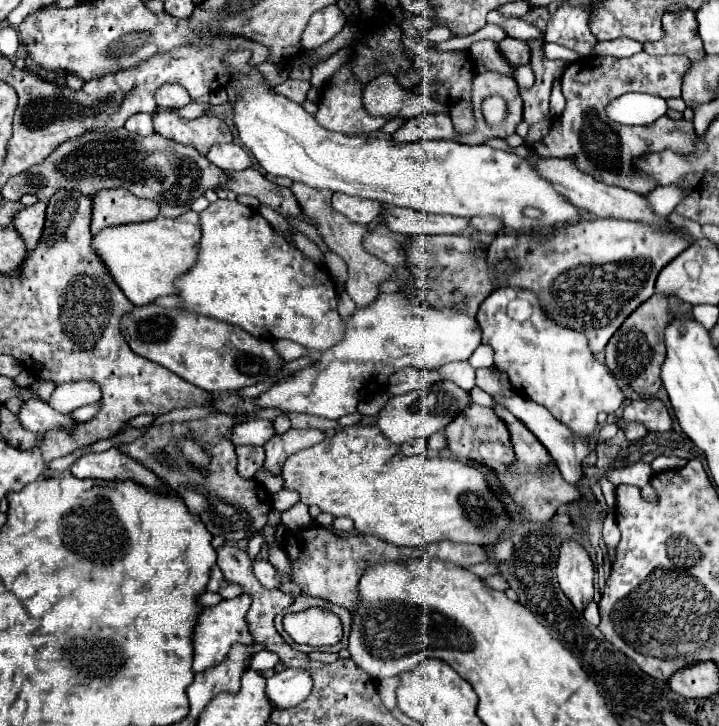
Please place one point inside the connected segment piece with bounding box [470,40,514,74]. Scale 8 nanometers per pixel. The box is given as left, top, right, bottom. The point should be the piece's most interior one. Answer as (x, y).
(485, 51)

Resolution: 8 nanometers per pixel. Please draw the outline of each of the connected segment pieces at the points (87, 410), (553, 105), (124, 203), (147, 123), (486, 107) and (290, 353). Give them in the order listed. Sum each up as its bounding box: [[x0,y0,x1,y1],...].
[[72,402,100,422],[550,80,564,118],[92,188,160,234],[126,114,154,136],[482,96,506,124],[274,340,308,362]]

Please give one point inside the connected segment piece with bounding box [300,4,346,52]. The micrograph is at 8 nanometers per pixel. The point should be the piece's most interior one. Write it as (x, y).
(325, 24)

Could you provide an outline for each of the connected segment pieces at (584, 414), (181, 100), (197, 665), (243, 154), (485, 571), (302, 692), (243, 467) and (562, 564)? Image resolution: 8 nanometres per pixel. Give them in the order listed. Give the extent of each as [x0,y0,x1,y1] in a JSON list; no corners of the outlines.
[[476,288,624,436],[154,84,192,108],[194,594,254,672],[206,144,252,172],[470,560,494,578],[266,670,312,710],[236,446,264,478],[556,542,594,612]]

